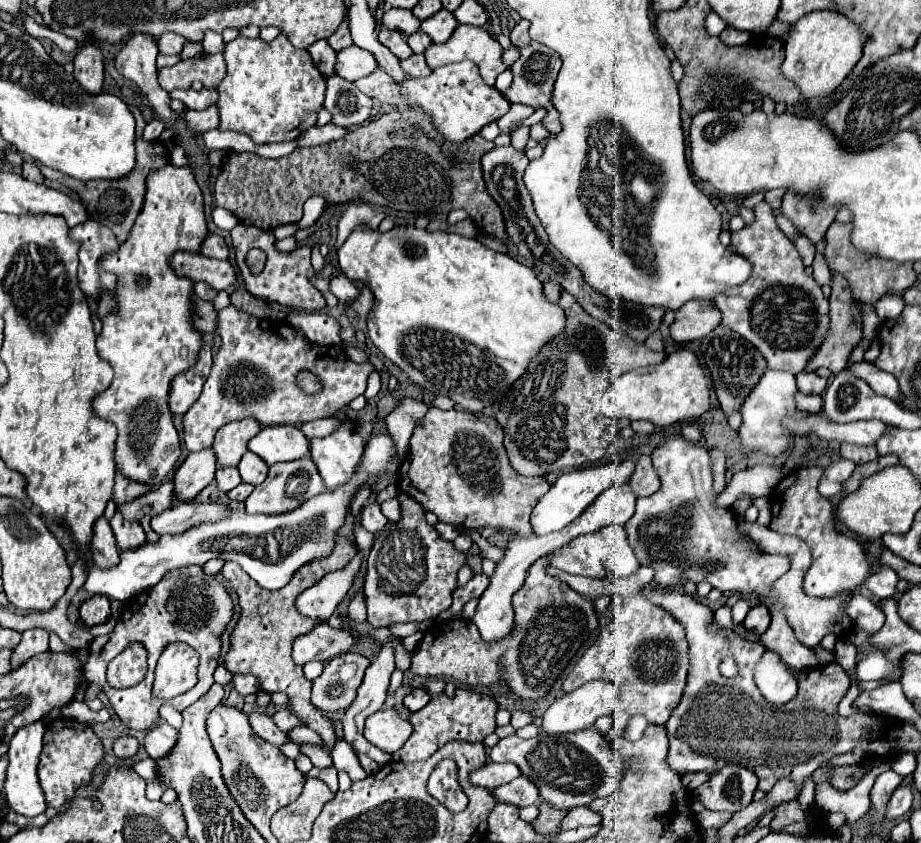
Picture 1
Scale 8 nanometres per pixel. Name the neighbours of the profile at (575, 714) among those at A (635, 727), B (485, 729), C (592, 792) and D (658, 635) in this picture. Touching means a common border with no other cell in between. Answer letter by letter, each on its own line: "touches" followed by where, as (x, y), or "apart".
A: apart
B: apart
C: touches (565, 732)
D: touches (604, 681)

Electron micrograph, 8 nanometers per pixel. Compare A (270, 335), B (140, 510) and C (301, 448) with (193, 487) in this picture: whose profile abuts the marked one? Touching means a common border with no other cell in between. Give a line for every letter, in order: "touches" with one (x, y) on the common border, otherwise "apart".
A: touches (201, 449)
B: touches (174, 492)
C: apart

